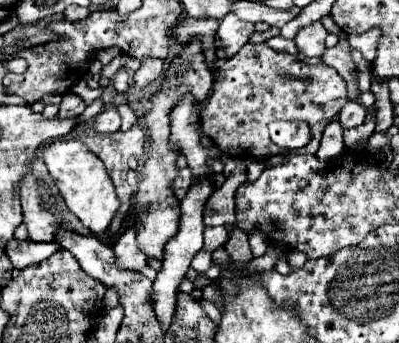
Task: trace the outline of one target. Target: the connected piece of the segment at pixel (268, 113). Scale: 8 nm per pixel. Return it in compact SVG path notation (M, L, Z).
M245 44L245 46L243 46L233 58L229 58L229 60L225 60L225 62L219 64L219 68L217 68L217 78L215 78L215 84L213 84L213 94L211 94L211 98L209 98L209 102L205 104L203 114L201 114L201 128L203 128L203 132L205 132L205 134L217 144L217 148L219 148L223 154L233 156L233 158L257 158L257 160L265 160L265 158L271 158L271 156L275 156L275 154L285 152L285 150L281 150L279 146L275 146L275 144L271 142L271 138L269 138L269 130L267 130L269 122L273 122L273 120L305 120L305 122L309 122L313 136L311 136L311 142L309 142L305 148L301 148L299 152L301 152L301 154L315 154L317 148L319 148L321 134L323 134L325 126L327 126L329 122L335 122L335 120L337 120L337 114L341 112L341 108L345 106L347 100L349 100L349 98L347 98L347 86L345 86L345 80L343 80L343 78L337 74L337 70L333 70L331 66L327 66L327 64L309 66L309 64L305 64L305 62L299 62L295 56L291 56L291 54L287 54L287 52L271 50L267 44Z

